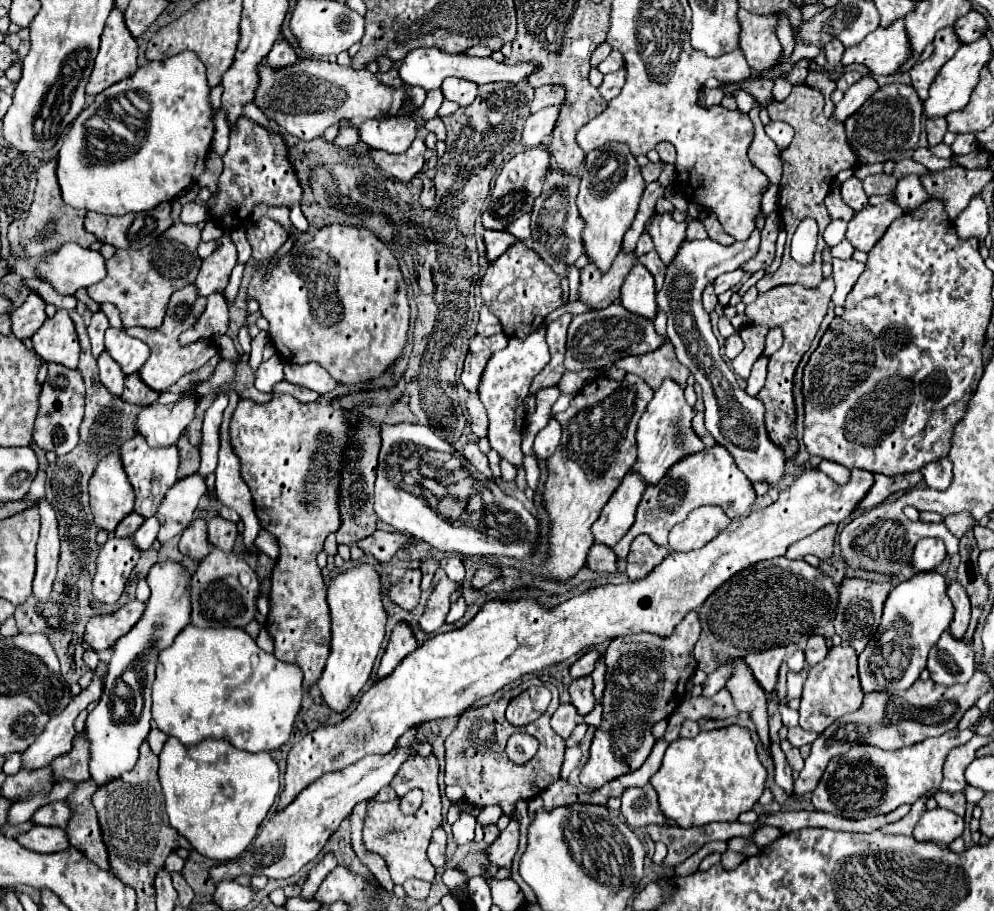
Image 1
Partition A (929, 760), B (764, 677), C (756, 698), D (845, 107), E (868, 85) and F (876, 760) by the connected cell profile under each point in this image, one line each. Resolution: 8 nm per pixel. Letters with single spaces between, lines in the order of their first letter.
A F
B
C
D E

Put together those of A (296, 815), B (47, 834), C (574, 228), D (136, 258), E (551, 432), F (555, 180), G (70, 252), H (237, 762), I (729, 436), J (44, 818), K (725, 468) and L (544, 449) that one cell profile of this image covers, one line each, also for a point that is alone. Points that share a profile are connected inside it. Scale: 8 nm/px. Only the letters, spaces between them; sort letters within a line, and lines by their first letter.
A
B
C F
D
E L
G
H
I
J
K

